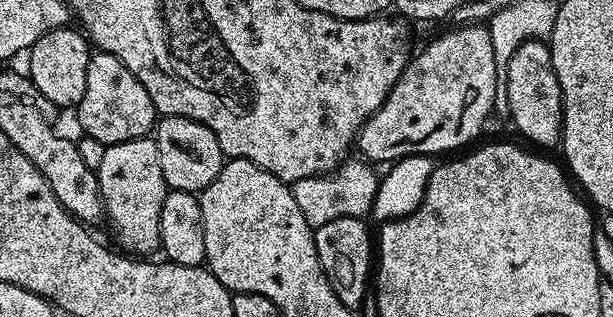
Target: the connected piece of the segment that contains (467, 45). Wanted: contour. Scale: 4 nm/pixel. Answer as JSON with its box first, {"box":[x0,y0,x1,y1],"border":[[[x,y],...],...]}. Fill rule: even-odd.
{"box":[355,24,499,162],"border":[[[485,24],[453,26],[450,32],[431,41],[421,53],[410,59],[399,82],[389,91],[388,98],[375,110],[375,114],[361,127],[355,148],[366,161],[389,160],[396,162],[407,156],[436,157],[436,152],[453,154],[464,144],[472,145],[485,119],[493,112],[495,94],[499,91],[499,66],[495,62],[495,49],[491,46],[491,34]]]}

